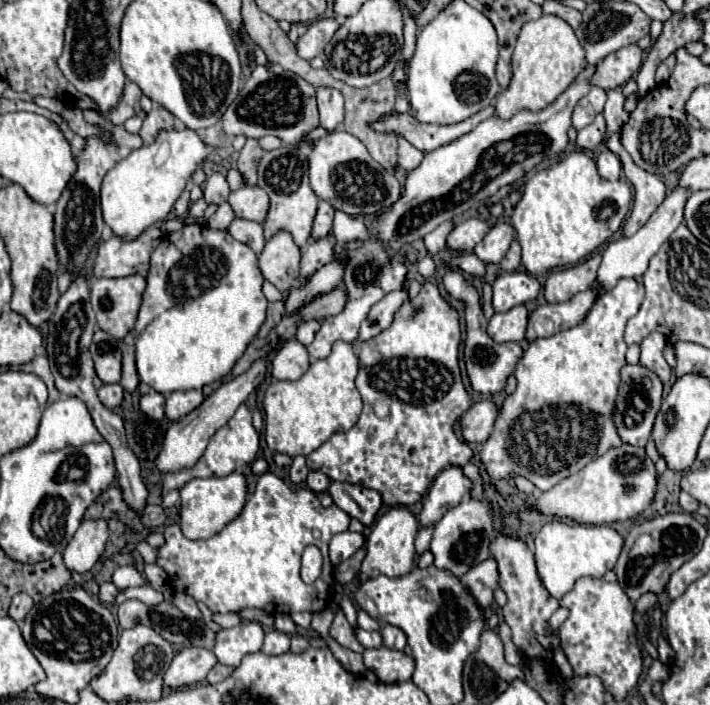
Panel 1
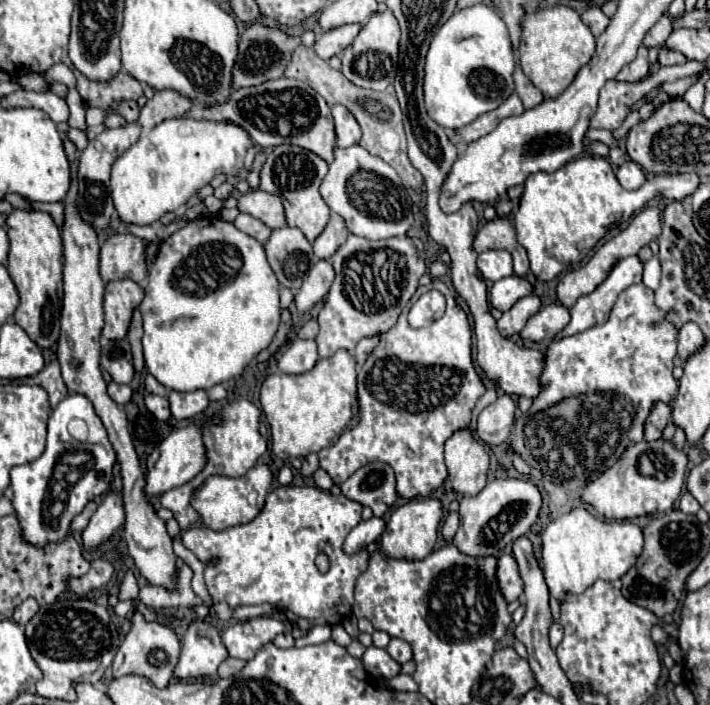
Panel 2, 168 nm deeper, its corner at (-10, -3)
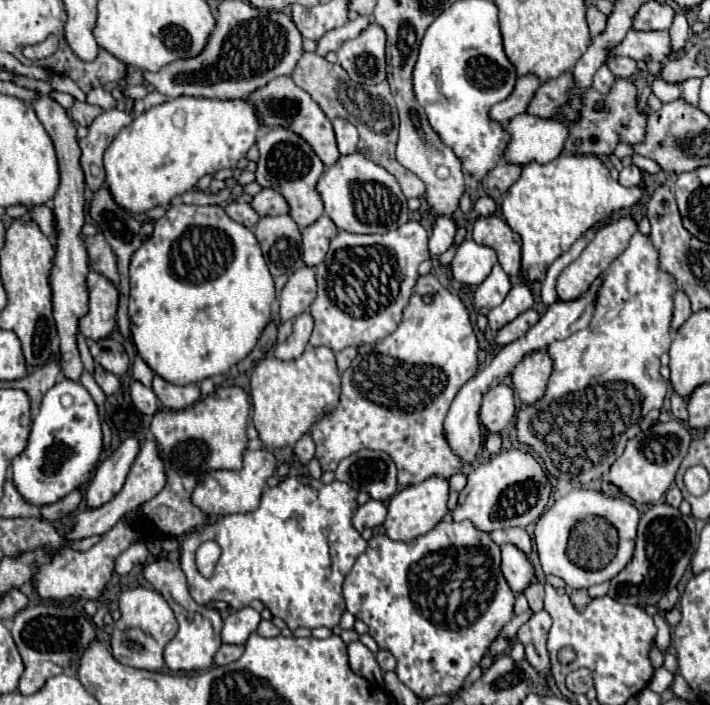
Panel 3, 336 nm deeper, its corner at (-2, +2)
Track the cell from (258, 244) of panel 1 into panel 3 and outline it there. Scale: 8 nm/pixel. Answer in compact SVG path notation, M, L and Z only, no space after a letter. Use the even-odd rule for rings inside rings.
M230 202L224 210L226 210L226 214L228 214L232 220L244 224L244 226L250 228L250 230L254 230L254 226L256 226L258 220L260 220L260 216L256 214L256 210L254 210L250 204L246 204L246 202Z

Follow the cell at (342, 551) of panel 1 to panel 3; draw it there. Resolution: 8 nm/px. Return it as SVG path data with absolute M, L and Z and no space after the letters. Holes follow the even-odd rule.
M368 500L364 506L358 508L358 512L354 514L354 528L358 532L362 532L364 528L374 528L374 526L380 526L384 520L386 520L386 506L384 502L378 502L378 500Z

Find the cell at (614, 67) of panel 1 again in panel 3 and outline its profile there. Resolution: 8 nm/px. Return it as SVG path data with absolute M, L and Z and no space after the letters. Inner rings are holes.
M622 56L608 58L606 64L612 70L612 74L618 78L630 78L636 72L636 62L632 58L622 58Z

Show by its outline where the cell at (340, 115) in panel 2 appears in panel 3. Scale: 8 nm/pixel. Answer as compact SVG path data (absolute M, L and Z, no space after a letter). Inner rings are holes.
M336 118L336 120L332 120L332 126L336 132L340 154L354 154L356 144L358 144L358 130L354 128L354 124L350 124L342 118Z

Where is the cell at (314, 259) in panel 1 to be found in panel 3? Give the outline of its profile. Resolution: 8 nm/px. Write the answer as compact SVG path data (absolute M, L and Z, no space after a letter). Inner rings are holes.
M304 266L302 270L294 272L286 286L280 292L280 322L292 320L298 314L306 312L316 298L316 274L312 268Z

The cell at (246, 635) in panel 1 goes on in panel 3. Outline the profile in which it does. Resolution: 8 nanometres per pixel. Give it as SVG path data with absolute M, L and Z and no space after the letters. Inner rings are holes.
M250 606L230 612L230 616L224 620L222 642L224 644L246 644L250 632L258 628L260 620L262 620L260 612L256 612Z

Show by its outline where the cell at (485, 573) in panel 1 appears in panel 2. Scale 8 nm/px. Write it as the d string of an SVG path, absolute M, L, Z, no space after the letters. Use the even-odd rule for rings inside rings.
M500 555L498 557L498 587L504 595L504 599L508 603L516 601L524 589L524 581L520 579L520 573L518 573L518 563L512 555Z

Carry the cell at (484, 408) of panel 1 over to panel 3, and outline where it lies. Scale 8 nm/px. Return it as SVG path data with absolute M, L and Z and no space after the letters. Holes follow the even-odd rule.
M506 384L494 386L486 398L482 400L480 408L480 422L486 426L490 432L500 432L504 430L510 420L516 414L516 402L514 402L514 392Z

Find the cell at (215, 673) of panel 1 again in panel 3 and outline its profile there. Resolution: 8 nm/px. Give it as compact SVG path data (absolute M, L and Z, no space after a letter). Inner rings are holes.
M222 644L222 646L220 646L220 650L218 650L218 654L216 654L216 658L214 658L214 662L216 662L218 666L230 664L230 662L238 660L238 658L242 656L242 652L244 652L244 646L236 646L236 644Z

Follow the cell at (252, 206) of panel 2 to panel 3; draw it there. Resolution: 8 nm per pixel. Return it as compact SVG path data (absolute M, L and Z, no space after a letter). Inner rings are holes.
M264 188L262 192L258 192L252 200L252 208L260 214L260 216L278 216L278 214L288 214L288 202L286 198L272 188Z

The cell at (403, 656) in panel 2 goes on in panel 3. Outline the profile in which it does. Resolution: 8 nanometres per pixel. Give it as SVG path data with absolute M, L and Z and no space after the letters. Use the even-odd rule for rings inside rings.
M380 650L380 652L376 654L376 662L378 662L378 666L380 666L384 672L396 668L396 660L394 660L394 656L392 656L388 650Z

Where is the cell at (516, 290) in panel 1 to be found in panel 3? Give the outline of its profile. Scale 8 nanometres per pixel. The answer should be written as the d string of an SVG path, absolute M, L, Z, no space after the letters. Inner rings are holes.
M494 264L490 276L474 290L474 304L476 308L494 308L498 306L510 290L510 278L500 268L500 264Z

